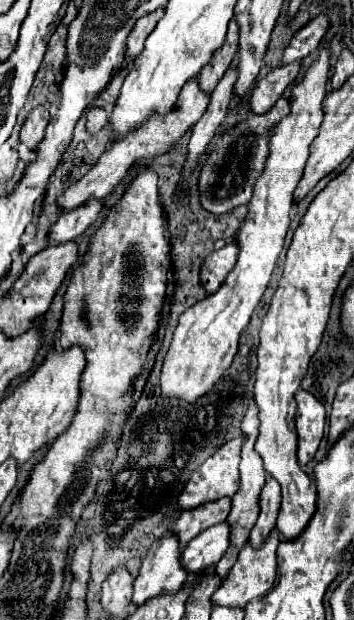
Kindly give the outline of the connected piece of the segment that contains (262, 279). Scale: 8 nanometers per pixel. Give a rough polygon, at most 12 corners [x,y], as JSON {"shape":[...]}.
{"shape":[[330,44],[292,88],[218,292],[180,316],[162,396],[196,402],[238,352],[324,116]]}

